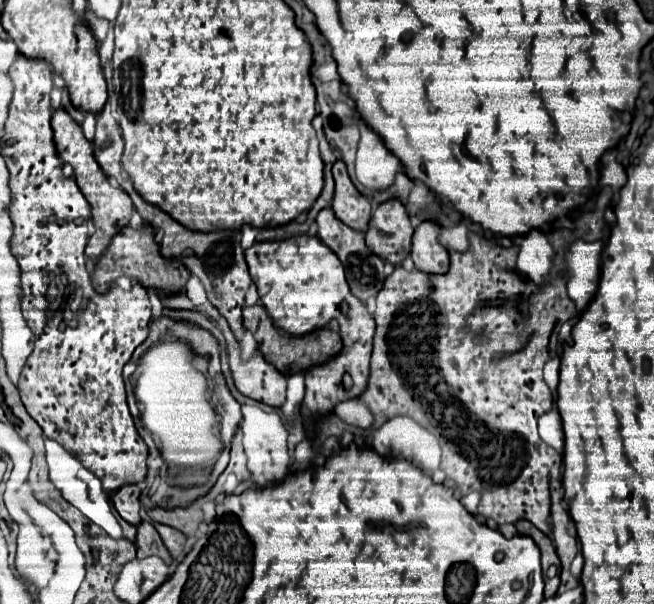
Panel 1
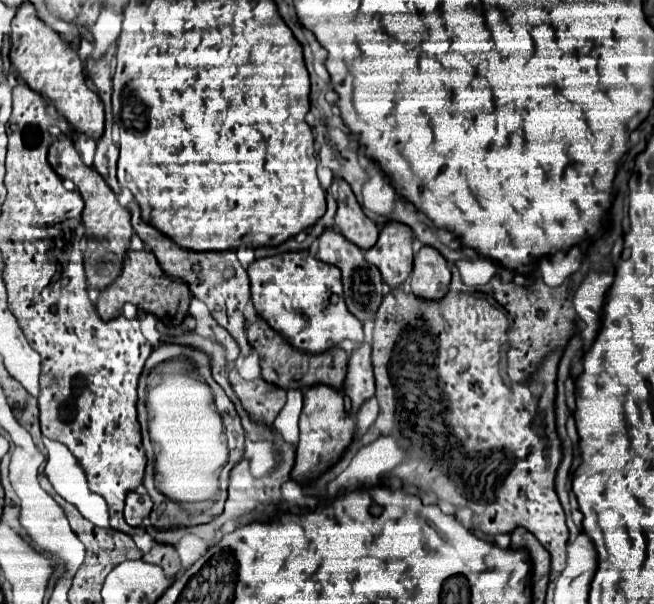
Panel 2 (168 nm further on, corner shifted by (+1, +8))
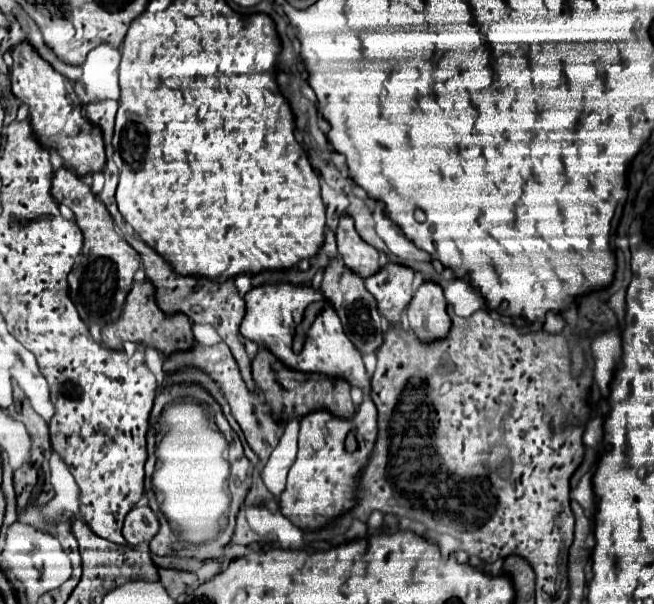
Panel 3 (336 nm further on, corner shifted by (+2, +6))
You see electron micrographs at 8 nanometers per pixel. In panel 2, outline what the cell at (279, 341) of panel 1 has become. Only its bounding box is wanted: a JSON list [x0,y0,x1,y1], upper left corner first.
[247,318,347,392]

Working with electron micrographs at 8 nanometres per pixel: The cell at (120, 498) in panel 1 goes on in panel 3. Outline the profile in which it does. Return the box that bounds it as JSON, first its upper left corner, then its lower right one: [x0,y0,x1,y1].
[122,506,158,544]

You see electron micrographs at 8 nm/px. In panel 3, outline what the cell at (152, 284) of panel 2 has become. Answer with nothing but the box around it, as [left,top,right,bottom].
[102,280,194,354]

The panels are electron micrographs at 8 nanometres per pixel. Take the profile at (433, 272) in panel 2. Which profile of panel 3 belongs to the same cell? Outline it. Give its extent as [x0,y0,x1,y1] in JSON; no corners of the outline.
[408,280,450,340]

